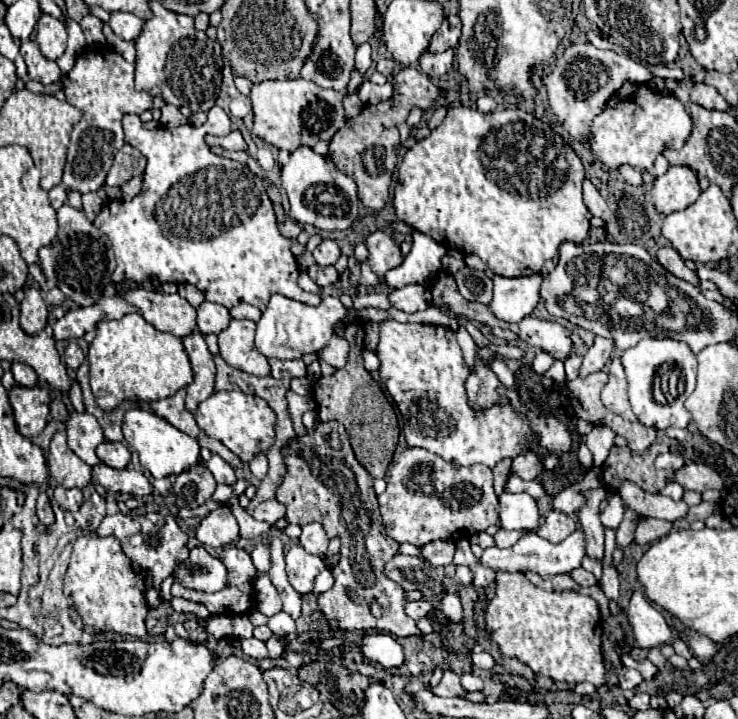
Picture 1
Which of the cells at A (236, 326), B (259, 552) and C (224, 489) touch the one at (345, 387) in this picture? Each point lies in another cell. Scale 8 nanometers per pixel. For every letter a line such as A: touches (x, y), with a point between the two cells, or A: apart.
A: apart
B: apart
C: apart

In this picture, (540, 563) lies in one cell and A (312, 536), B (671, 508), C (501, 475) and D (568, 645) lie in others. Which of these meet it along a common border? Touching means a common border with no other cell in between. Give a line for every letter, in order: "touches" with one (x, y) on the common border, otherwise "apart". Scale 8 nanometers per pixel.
A: apart
B: apart
C: apart
D: touches (510, 571)

